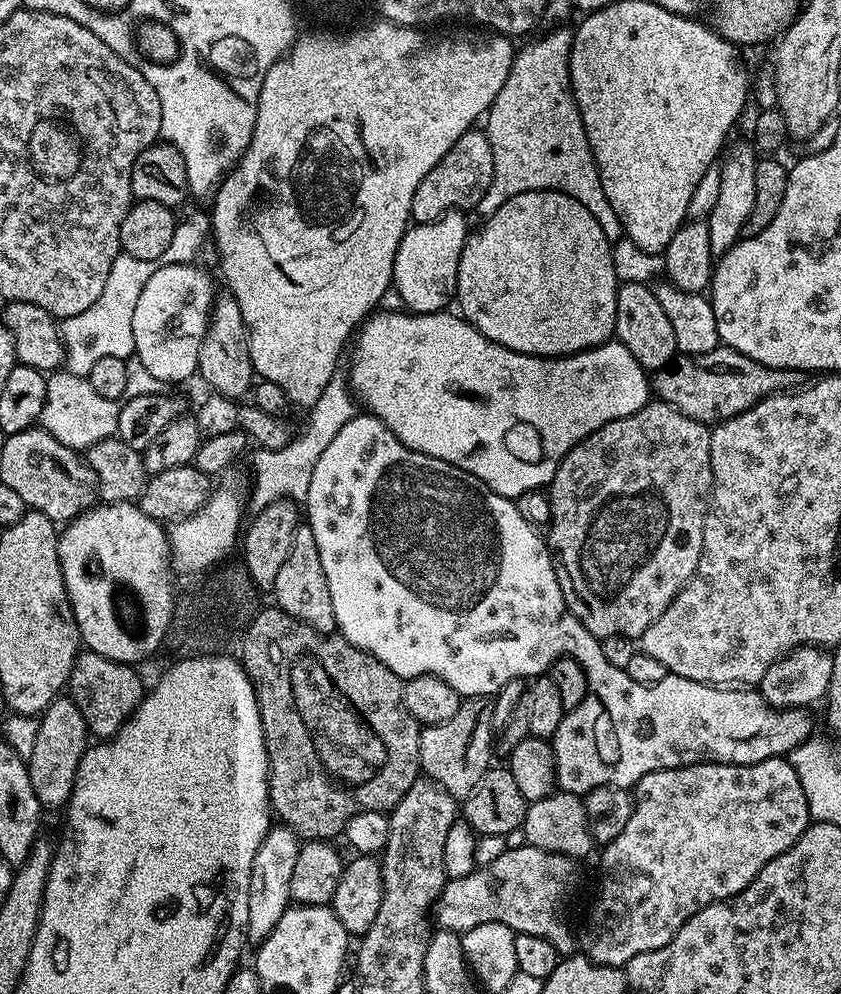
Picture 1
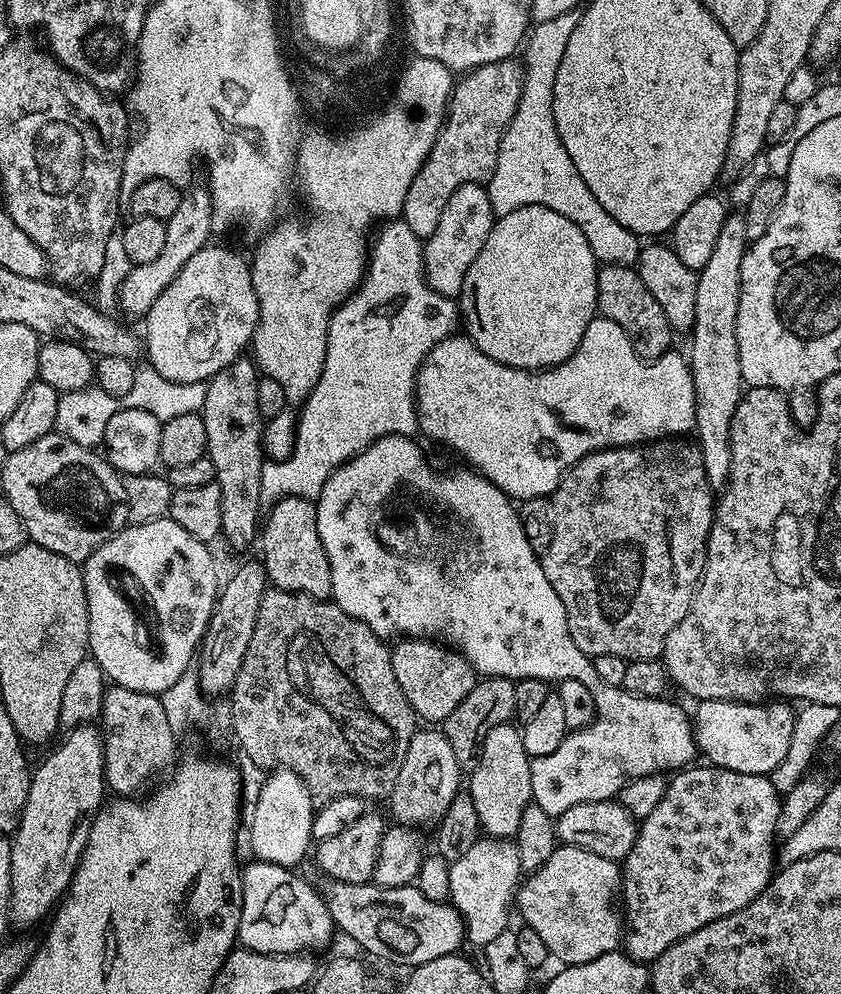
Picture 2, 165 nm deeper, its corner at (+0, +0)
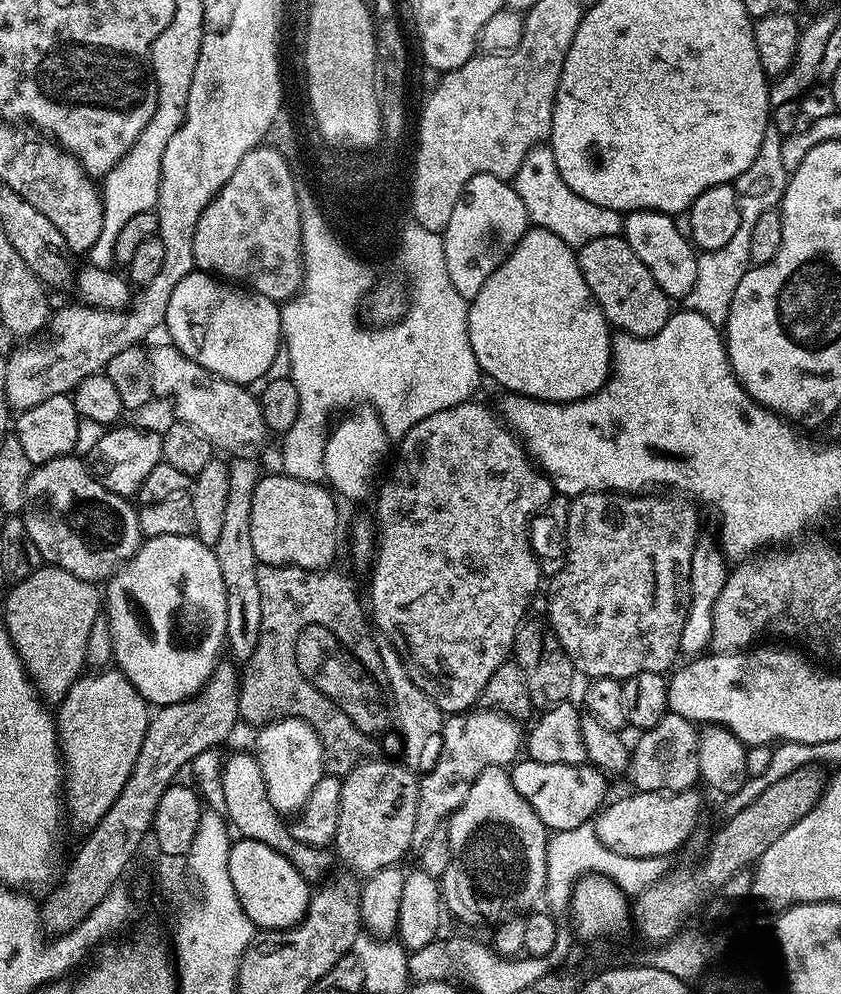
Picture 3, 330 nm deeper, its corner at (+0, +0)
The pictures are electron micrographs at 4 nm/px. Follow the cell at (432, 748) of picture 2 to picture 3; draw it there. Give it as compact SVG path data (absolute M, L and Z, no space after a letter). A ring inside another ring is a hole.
M387 642L380 644L380 657L388 679L390 708L398 721L398 728L400 724L400 736L404 739L402 762L414 773L429 772L434 762L438 762L438 754L442 754L442 730L446 713L432 701L430 694L422 694L422 690L418 690L418 686L410 682L406 674L406 666L391 644Z

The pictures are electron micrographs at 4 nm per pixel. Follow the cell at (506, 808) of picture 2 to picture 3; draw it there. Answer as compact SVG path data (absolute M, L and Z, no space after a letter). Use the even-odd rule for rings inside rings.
M487 768L482 770L482 774L478 774L478 778L470 786L470 794L466 794L462 806L458 806L458 810L448 817L446 827L450 842L450 862L446 862L446 874L438 877L438 883L440 885L440 898L447 915L449 912L454 919L461 920L464 924L499 926L537 907L536 899L538 902L543 897L544 888L547 886L547 848L550 832L544 827L542 818L538 818L538 814L534 814L530 802L526 802L526 798L522 798L522 794L518 794L518 790L514 790L512 777L504 768Z

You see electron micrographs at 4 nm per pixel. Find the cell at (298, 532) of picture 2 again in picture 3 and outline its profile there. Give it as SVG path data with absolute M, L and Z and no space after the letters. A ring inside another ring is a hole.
M277 474L277 476L261 475L260 481L254 486L254 502L250 502L250 539L254 542L254 554L257 561L262 564L273 564L274 566L298 566L306 570L324 570L329 567L328 564L336 556L336 502L332 488L323 483L315 484L309 480L299 480L293 476Z

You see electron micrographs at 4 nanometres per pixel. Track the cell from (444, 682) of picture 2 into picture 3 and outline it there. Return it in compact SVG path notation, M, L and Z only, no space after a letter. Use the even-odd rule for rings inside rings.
M465 402L458 406L450 406L446 410L438 410L438 414L430 414L430 418L422 418L422 422L418 422L418 426L414 426L409 432L401 438L398 442L400 448L396 452L396 461L392 464L392 473L384 480L384 485L380 488L380 493L375 493L376 498L376 516L374 515L374 524L378 529L378 539L374 549L374 563L372 568L372 610L370 606L370 620L374 625L375 631L387 643L391 644L396 649L396 653L402 658L402 662L406 666L406 674L410 678L410 682L414 682L414 686L418 686L418 690L422 690L422 694L430 694L432 701L441 708L446 714L455 714L458 712L469 711L473 707L472 704L481 699L484 695L484 687L486 682L490 682L490 674L494 674L494 670L498 670L498 666L502 666L505 660L509 659L512 652L512 644L516 640L516 629L520 627L522 621L525 619L524 607L528 604L528 596L532 596L536 592L536 587L539 586L540 580L542 581L542 573L538 562L532 553L532 547L528 541L528 523L532 521L532 515L539 510L542 506L546 506L546 502L554 494L554 489L547 476L543 471L534 463L531 456L528 455L523 443L518 439L515 432L504 423L503 419L495 411L492 412L484 404L476 404L477 402Z

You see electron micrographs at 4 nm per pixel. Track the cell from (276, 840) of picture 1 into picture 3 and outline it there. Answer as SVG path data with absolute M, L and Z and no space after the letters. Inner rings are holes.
M285 716L273 720L272 723L263 725L259 732L260 737L257 738L256 744L260 749L255 749L254 755L260 764L262 778L266 782L266 794L278 813L299 813L306 798L310 798L310 790L314 790L314 786L318 786L318 782L326 774L324 771L324 747L320 741L320 736L313 730L308 721L299 720L297 716Z

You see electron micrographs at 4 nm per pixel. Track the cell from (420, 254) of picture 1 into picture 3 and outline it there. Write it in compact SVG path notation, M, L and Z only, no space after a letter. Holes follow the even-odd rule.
M478 174L466 182L458 202L454 206L454 214L450 214L450 222L444 227L443 238L446 246L446 270L450 270L450 282L454 282L454 290L462 294L469 302L482 290L482 282L498 270L498 266L516 249L516 244L528 232L530 221L522 198L518 198L515 187L507 180L499 180L494 174Z

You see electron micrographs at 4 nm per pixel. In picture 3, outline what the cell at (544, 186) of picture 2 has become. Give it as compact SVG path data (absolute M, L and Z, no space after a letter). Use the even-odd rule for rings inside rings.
M537 146L530 150L530 154L526 154L522 166L518 166L516 171L514 187L518 198L522 198L522 204L526 206L529 221L537 228L545 228L558 234L558 238L562 238L562 242L566 242L574 250L578 250L586 242L594 242L594 238L618 236L624 231L624 216L621 213L606 210L606 206L598 206L594 202L586 202L586 198L574 194L574 190L570 190L570 186L562 182L562 174L558 174L558 162L554 162L551 147Z

